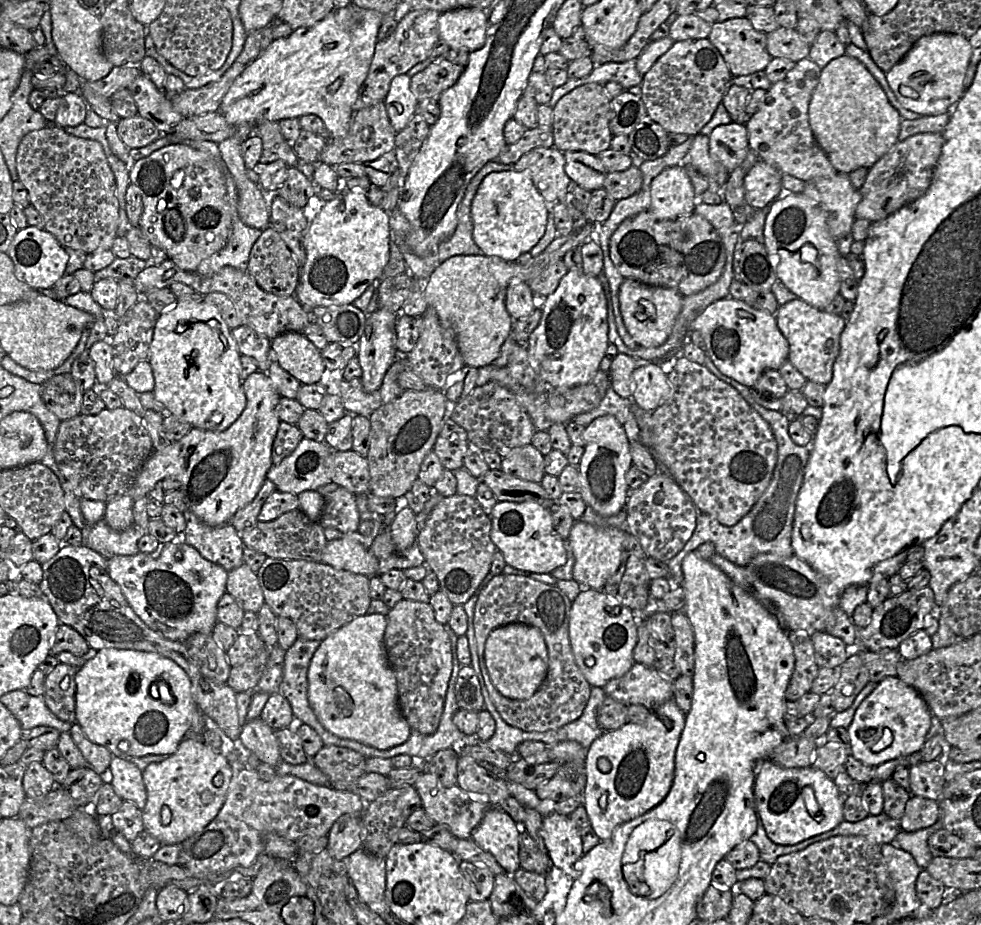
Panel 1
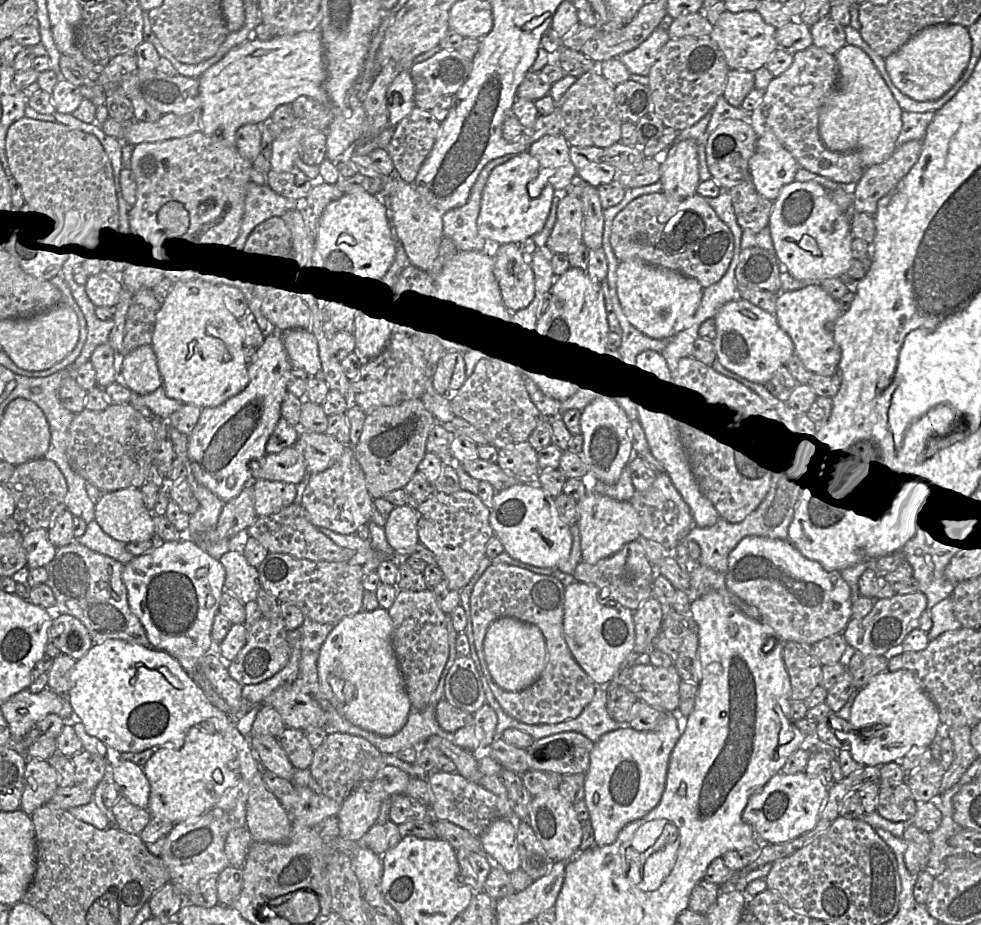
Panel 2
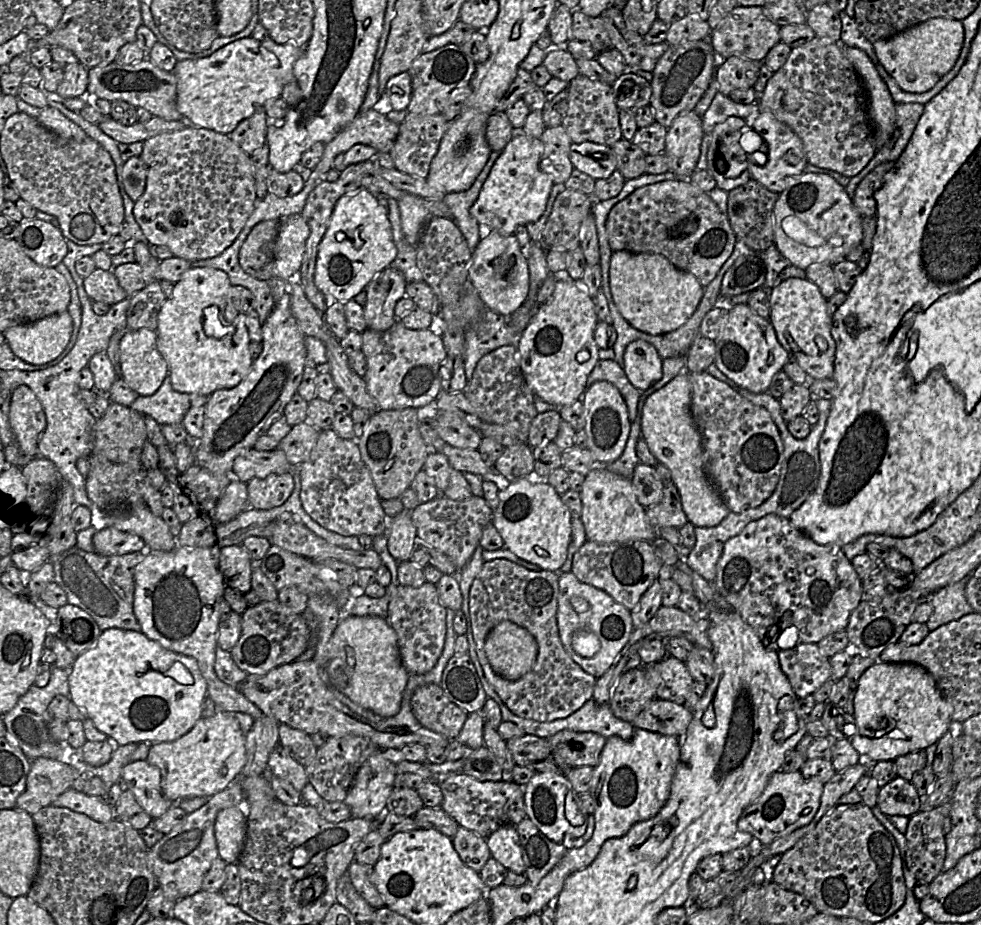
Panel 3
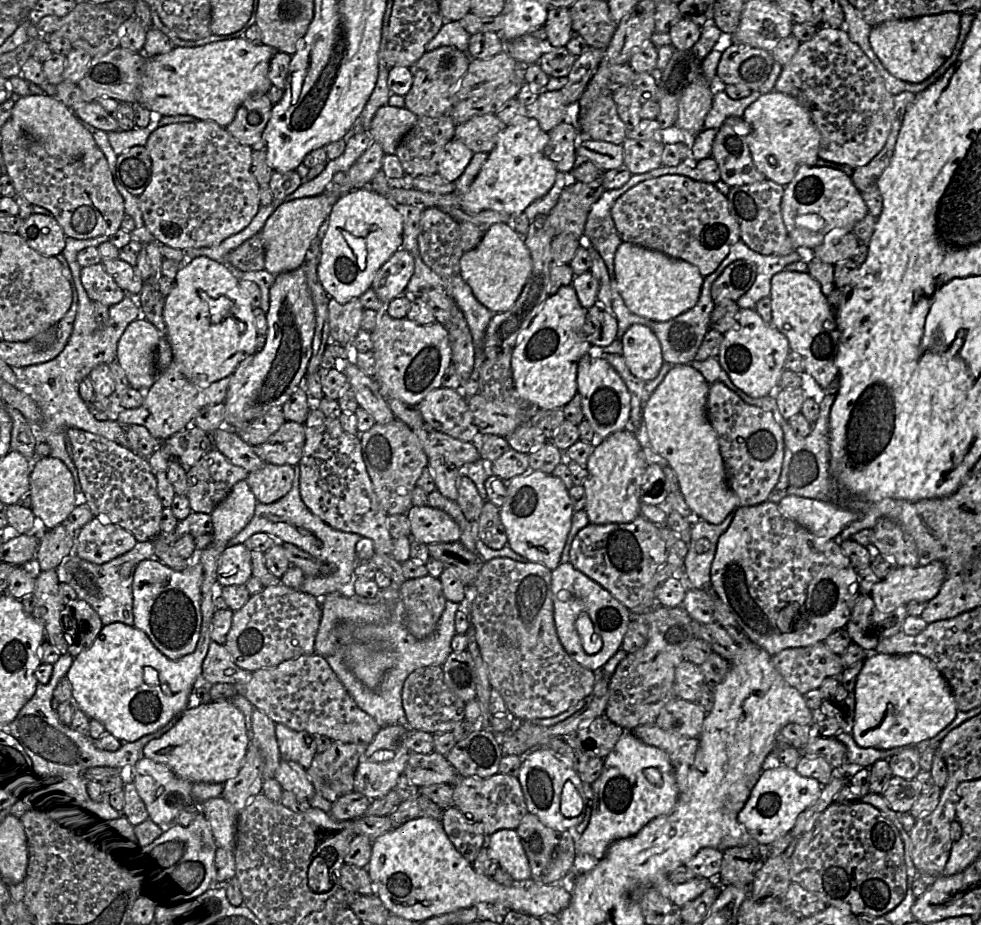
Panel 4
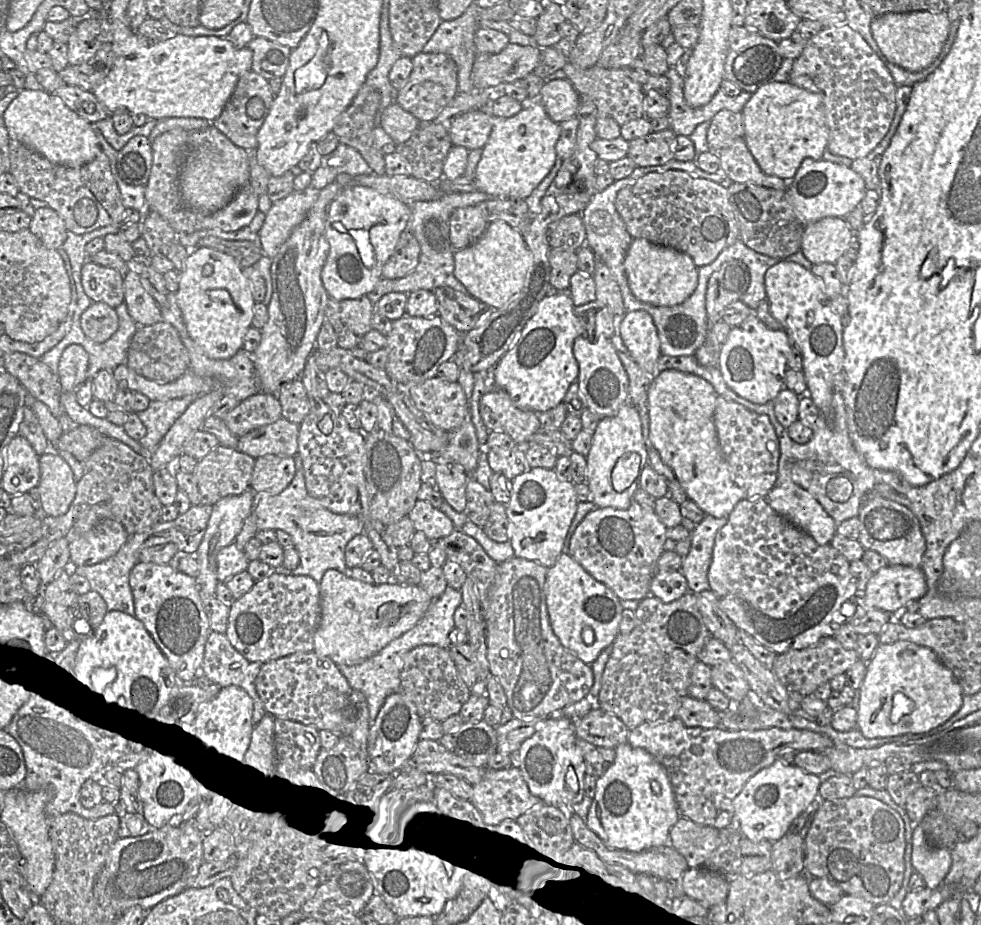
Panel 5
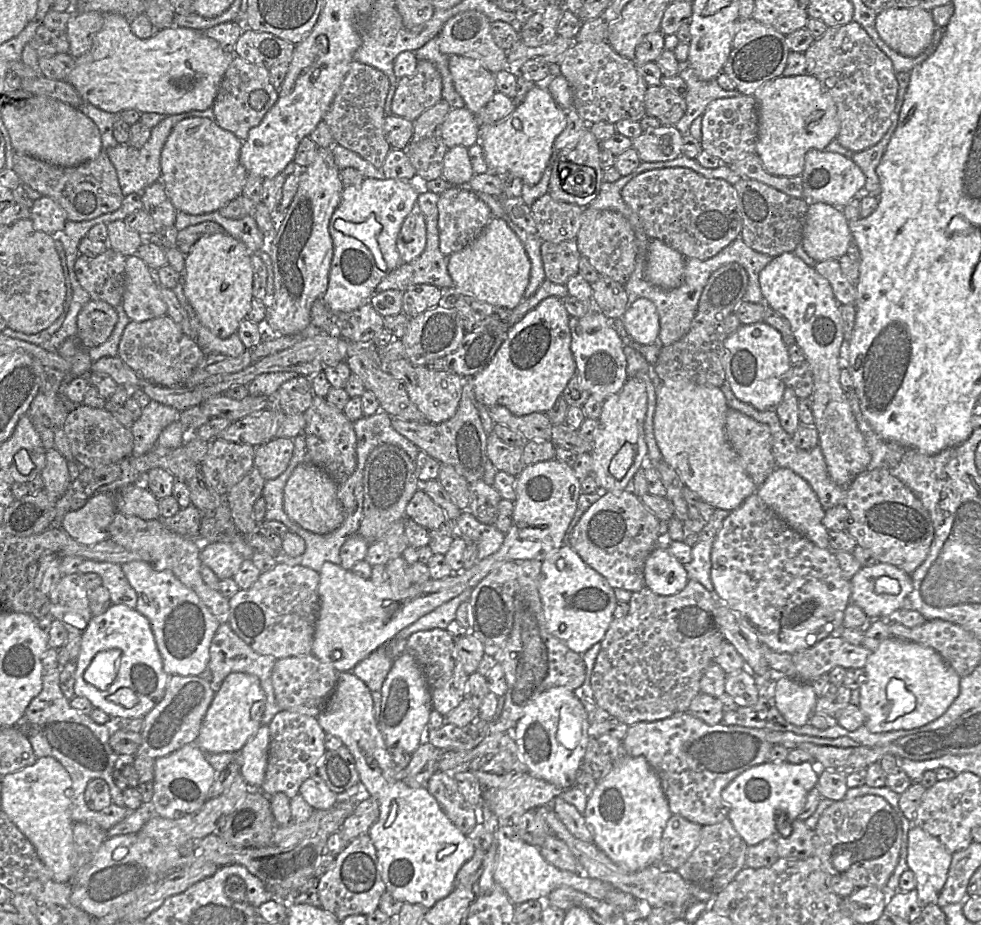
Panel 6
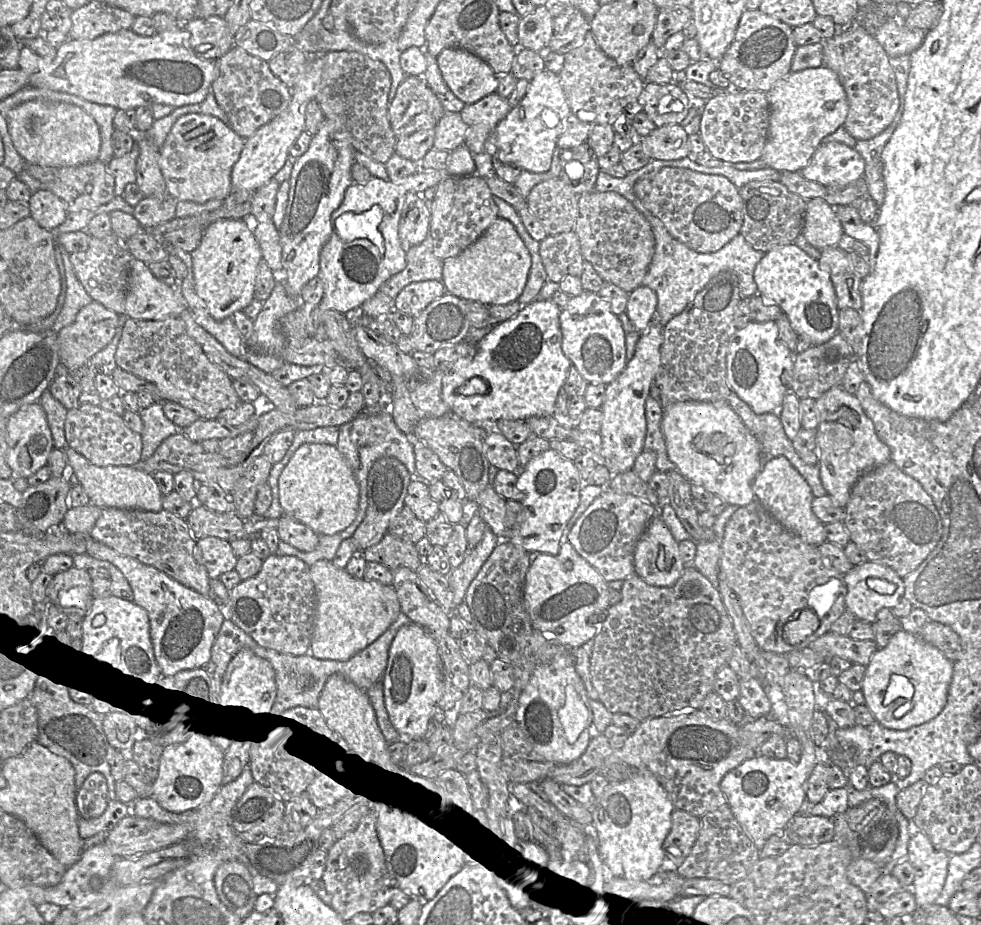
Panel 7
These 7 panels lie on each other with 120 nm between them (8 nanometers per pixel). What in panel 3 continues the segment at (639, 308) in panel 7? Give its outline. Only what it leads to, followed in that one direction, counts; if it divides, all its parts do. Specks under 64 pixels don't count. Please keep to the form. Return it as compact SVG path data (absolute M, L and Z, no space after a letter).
M634 340L625 349L624 371L631 384L643 392L662 378L662 361L653 345Z

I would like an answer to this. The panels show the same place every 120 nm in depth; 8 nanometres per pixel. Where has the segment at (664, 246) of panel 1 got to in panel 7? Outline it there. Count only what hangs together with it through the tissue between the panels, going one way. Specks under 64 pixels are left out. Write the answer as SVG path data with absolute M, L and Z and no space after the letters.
M664 167L640 178L633 191L642 205L662 221L673 238L696 252L716 252L740 233L742 199L739 189L724 176Z

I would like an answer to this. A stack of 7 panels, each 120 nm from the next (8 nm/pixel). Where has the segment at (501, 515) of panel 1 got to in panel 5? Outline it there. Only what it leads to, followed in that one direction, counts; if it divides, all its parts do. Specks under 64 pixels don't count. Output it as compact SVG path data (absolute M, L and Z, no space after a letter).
M530 468L512 480L512 491L506 513L509 539L514 556L532 560L549 568L562 553L564 541L575 516L578 500L572 480L566 480L554 469Z

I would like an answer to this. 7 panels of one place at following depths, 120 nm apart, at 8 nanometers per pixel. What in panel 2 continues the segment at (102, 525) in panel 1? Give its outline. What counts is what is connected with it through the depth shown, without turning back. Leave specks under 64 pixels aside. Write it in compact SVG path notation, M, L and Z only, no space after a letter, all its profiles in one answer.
M95 519L88 523L85 533L78 539L75 539L75 542L123 564L134 558L134 555L126 549L126 543L111 538L102 530Z

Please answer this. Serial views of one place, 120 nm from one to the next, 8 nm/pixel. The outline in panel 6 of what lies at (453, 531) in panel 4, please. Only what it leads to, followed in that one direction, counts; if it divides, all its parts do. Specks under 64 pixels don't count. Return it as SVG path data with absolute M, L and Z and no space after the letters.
M418 489L406 507L406 517L431 531L448 521L445 511L422 489Z

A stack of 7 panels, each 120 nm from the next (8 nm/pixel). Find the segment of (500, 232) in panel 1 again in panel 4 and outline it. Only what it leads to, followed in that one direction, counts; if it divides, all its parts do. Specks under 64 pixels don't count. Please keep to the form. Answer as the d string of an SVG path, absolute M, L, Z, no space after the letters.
M532 114L525 119L518 119L517 122L505 125L498 133L495 147L489 153L469 190L464 194L451 192L454 200L471 213L483 210L495 210L510 215L524 213L524 210L532 202L545 196L555 182L558 171L544 154L548 141L548 133L541 129L537 119Z

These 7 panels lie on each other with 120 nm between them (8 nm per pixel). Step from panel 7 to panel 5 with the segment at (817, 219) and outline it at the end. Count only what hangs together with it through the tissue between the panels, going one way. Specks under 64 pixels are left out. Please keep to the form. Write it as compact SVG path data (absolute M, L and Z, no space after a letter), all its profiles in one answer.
M826 217L805 226L801 251L813 264L836 263L844 255L855 233L841 217Z

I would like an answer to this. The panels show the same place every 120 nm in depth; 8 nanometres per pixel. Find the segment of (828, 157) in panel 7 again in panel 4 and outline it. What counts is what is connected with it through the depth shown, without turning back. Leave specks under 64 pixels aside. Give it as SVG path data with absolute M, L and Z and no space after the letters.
M800 166L798 171L796 172L794 178L791 182L784 187L784 194L782 197L781 203L782 217L784 221L784 225L788 232L788 235L792 241L793 247L798 254L804 254L804 252L811 252L816 247L820 246L824 240L825 236L830 232L852 232L853 226L860 221L863 217L865 217L868 213L867 206L862 198L861 192L854 186L851 177L849 177L844 172L826 166Z

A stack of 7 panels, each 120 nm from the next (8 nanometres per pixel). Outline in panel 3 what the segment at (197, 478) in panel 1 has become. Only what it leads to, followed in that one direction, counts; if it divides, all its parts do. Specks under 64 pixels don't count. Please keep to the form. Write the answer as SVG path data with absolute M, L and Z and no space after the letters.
M283 296L262 325L263 351L254 361L248 374L241 382L230 389L220 389L212 393L205 403L202 437L196 442L196 461L213 474L232 473L233 462L241 453L254 447L258 437L278 419L286 404L296 393L308 364L305 335L299 329L290 310L290 298Z

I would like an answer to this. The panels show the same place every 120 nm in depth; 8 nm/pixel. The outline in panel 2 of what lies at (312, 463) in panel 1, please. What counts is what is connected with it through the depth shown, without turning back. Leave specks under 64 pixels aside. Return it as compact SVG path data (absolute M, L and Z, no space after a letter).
M301 443L287 447L279 453L266 453L248 464L253 479L265 479L287 483L300 483L307 472Z

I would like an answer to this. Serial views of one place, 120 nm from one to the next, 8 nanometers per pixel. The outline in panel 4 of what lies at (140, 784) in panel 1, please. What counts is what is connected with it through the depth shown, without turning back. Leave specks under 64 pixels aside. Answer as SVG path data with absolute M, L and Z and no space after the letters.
M143 756L131 769L132 781L145 804L148 818L161 827L173 824L180 811L195 802L191 795L193 783L177 777L165 764L157 763Z

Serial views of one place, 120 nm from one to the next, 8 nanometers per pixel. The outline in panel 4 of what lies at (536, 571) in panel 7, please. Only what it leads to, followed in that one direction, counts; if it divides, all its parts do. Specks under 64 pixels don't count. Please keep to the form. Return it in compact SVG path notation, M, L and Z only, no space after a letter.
M570 562L559 564L551 572L553 615L558 638L573 660L593 672L601 672L604 664L622 648L631 612Z

